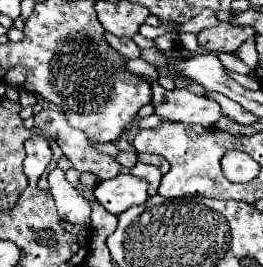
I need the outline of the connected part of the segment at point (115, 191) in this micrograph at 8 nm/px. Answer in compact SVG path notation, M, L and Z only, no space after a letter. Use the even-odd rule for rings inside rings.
M117 175L115 179L101 181L95 189L97 201L113 215L119 215L121 211L127 211L129 207L143 205L149 197L147 193L149 183L135 175Z

